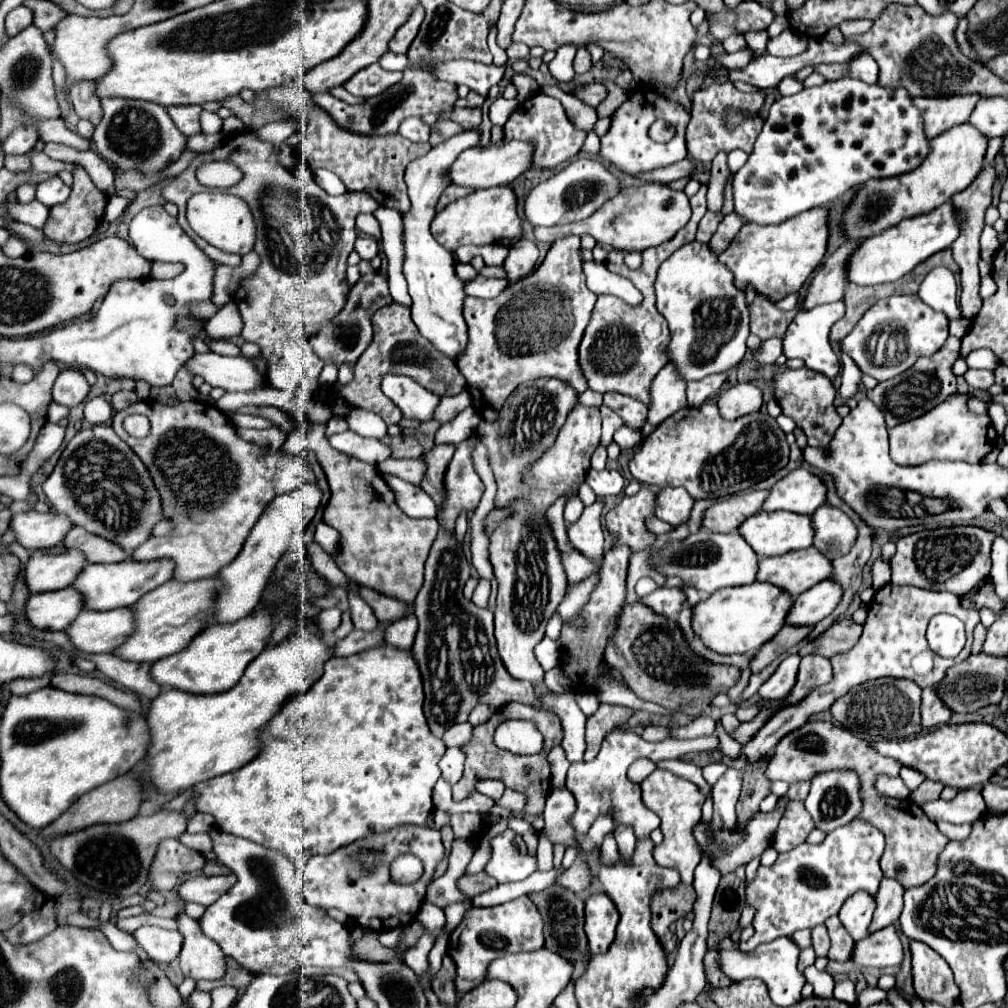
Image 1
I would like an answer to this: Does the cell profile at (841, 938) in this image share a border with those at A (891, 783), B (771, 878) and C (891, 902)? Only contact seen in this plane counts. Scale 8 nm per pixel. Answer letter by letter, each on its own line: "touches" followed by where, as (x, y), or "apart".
A: apart
B: touches (830, 917)
C: apart

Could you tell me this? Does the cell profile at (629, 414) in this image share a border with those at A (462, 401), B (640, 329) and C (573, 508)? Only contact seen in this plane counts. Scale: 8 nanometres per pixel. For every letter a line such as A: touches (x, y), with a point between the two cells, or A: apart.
A: apart
B: touches (627, 395)
C: apart

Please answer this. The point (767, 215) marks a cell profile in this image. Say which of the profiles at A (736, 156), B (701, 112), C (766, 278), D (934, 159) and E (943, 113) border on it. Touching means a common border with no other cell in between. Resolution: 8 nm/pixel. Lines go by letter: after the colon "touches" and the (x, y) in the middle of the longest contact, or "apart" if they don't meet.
A: touches (740, 167)
B: touches (757, 137)
C: touches (784, 219)
D: touches (898, 173)
E: touches (920, 119)

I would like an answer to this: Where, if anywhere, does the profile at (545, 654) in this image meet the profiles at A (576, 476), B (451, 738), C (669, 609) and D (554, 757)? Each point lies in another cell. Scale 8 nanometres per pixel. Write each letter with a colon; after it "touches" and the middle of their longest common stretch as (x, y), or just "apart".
A: touches (536, 657)
B: apart
C: apart
D: apart

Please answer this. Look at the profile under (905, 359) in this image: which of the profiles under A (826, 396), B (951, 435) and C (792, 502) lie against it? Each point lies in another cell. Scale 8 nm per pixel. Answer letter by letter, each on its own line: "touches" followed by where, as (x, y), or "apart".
A: apart
B: apart
C: apart

